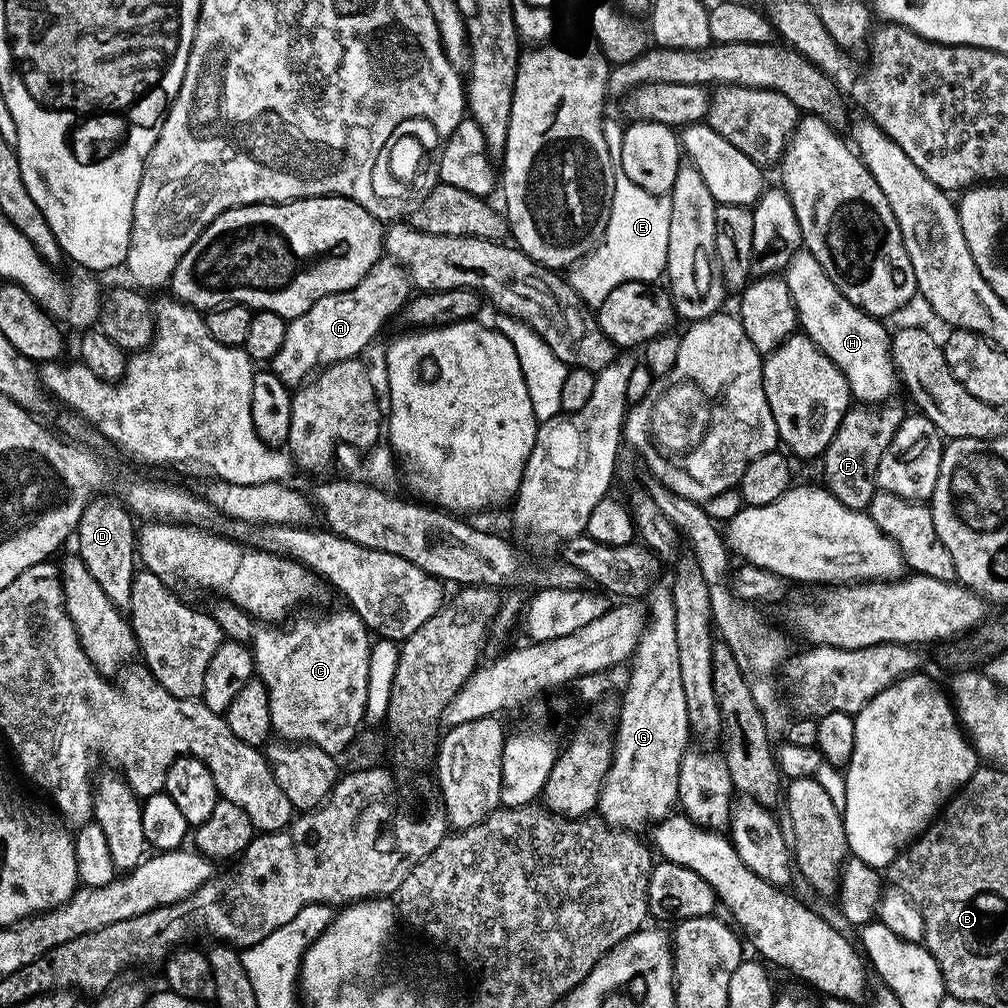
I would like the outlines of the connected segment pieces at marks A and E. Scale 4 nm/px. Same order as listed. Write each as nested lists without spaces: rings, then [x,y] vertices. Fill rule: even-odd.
[[[395,262],[375,264],[350,290],[332,292],[326,298],[318,298],[306,314],[298,314],[288,320],[286,342],[274,354],[270,370],[289,386],[300,386],[317,371],[342,360],[355,360],[360,351],[379,334],[384,323],[399,313],[413,295],[414,289],[406,270]]]
[[[617,179],[616,189],[612,195],[612,216],[604,231],[604,239],[597,244],[594,251],[578,263],[573,264],[567,273],[568,285],[584,299],[589,308],[595,310],[602,302],[606,302],[606,294],[614,290],[614,286],[635,284],[637,282],[656,282],[666,272],[666,250],[670,242],[670,206],[668,196],[655,196],[641,188],[633,188],[630,181]]]

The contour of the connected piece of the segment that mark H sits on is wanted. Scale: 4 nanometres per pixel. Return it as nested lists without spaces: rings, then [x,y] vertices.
[[[807,250],[793,254],[788,267],[782,273],[782,278],[794,298],[796,319],[803,335],[808,336],[810,342],[814,342],[814,346],[818,346],[818,350],[822,350],[822,354],[826,354],[830,362],[838,366],[838,370],[842,370],[848,388],[852,391],[853,401],[861,404],[883,404],[891,401],[895,397],[892,395],[895,394],[896,388],[898,389],[898,377],[892,361],[890,332],[889,329],[884,329],[885,321],[874,316],[867,316],[861,308],[854,306],[850,298],[846,298],[846,294],[842,294],[842,290],[838,290],[838,286],[830,282],[830,274],[822,270],[818,258],[814,258],[814,254],[810,254]]]

